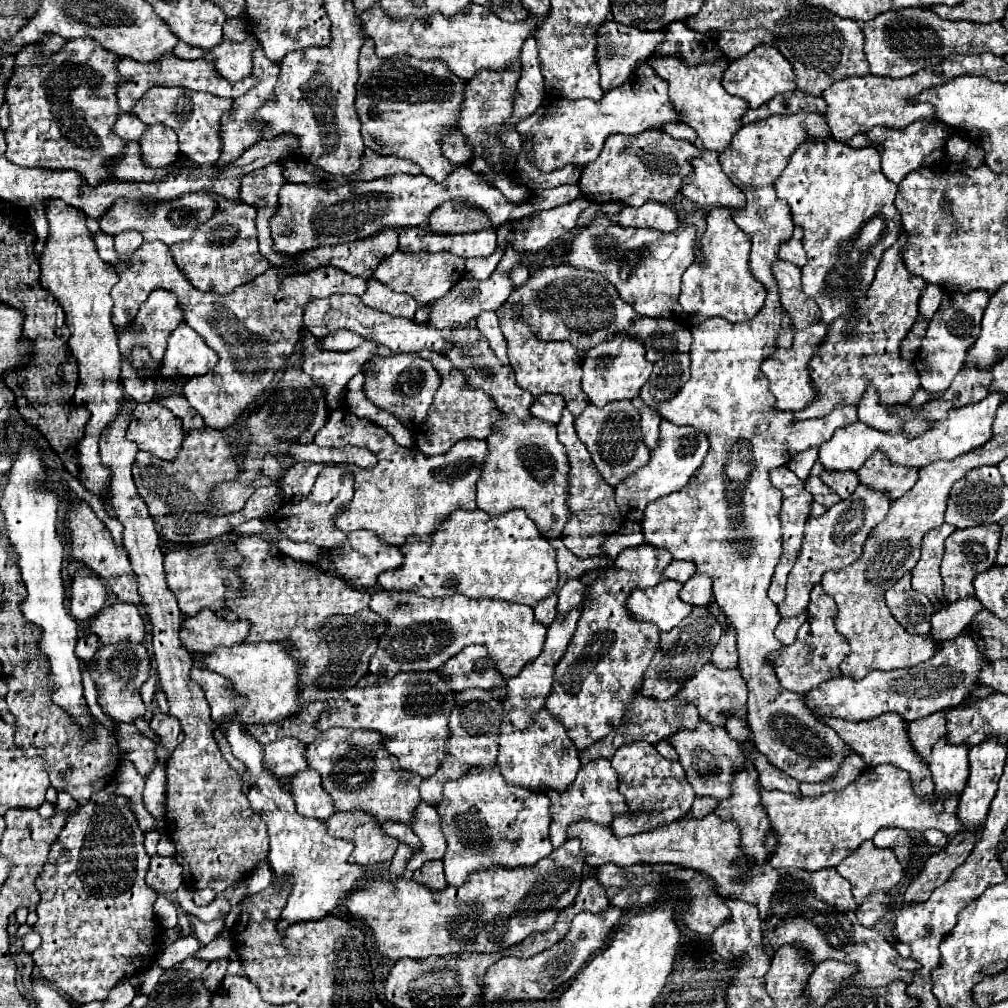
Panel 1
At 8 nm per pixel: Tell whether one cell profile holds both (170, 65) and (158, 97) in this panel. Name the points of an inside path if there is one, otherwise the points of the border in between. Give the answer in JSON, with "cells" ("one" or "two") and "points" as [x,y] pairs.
{"cells":"two","points":[[131,111],[133,106],[145,95],[145,92],[154,87],[181,87],[213,94],[213,96],[218,96],[219,98],[234,99]]}

